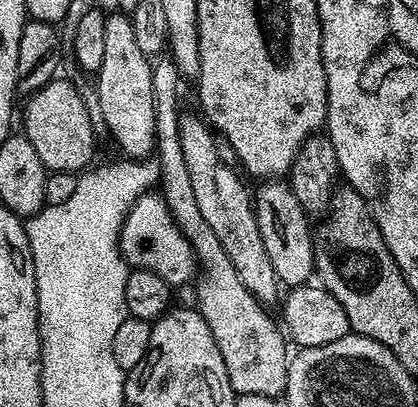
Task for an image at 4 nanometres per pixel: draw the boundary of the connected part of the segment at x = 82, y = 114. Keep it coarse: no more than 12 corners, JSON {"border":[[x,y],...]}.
{"border":[[69,81],[24,98],[19,125],[49,173],[90,168],[93,121]]}

